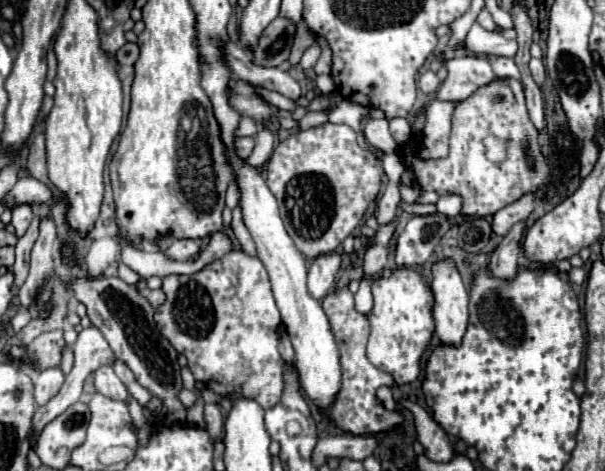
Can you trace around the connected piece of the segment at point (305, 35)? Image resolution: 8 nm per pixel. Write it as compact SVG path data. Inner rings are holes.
M303 24L303 30L301 30L301 34L297 34L295 38L293 38L293 46L291 46L291 56L289 56L289 62L291 62L291 66L297 66L299 64L299 60L301 60L301 56L303 56L303 52L311 46L315 42L315 36L307 30L307 26Z

